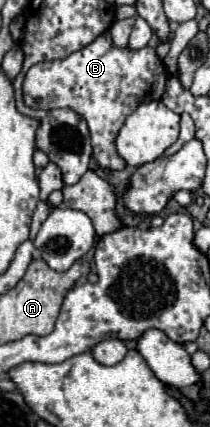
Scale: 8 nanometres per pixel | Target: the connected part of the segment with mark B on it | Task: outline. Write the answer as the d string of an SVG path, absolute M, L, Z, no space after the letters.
M104 33L66 59L32 65L24 77L22 93L24 103L32 109L54 109L54 103L60 103L60 107L70 107L82 115L90 127L94 159L100 167L118 171L126 167L114 149L118 129L140 101L156 101L162 97L166 77L166 69L152 47L146 45L136 51L120 49L114 47L110 35Z

